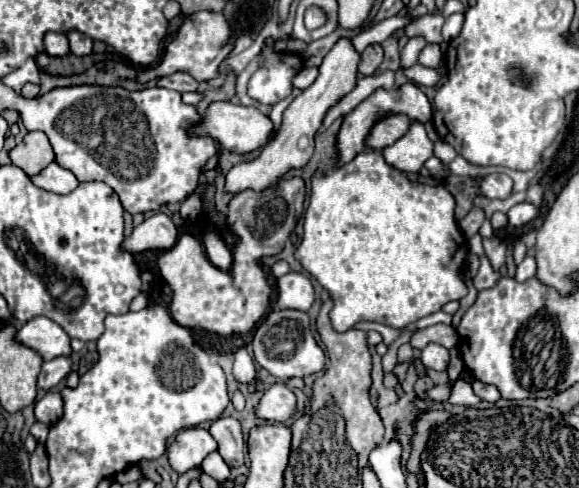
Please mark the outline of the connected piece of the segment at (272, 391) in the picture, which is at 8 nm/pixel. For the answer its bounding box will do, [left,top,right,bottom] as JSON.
[257,382,295,422]

